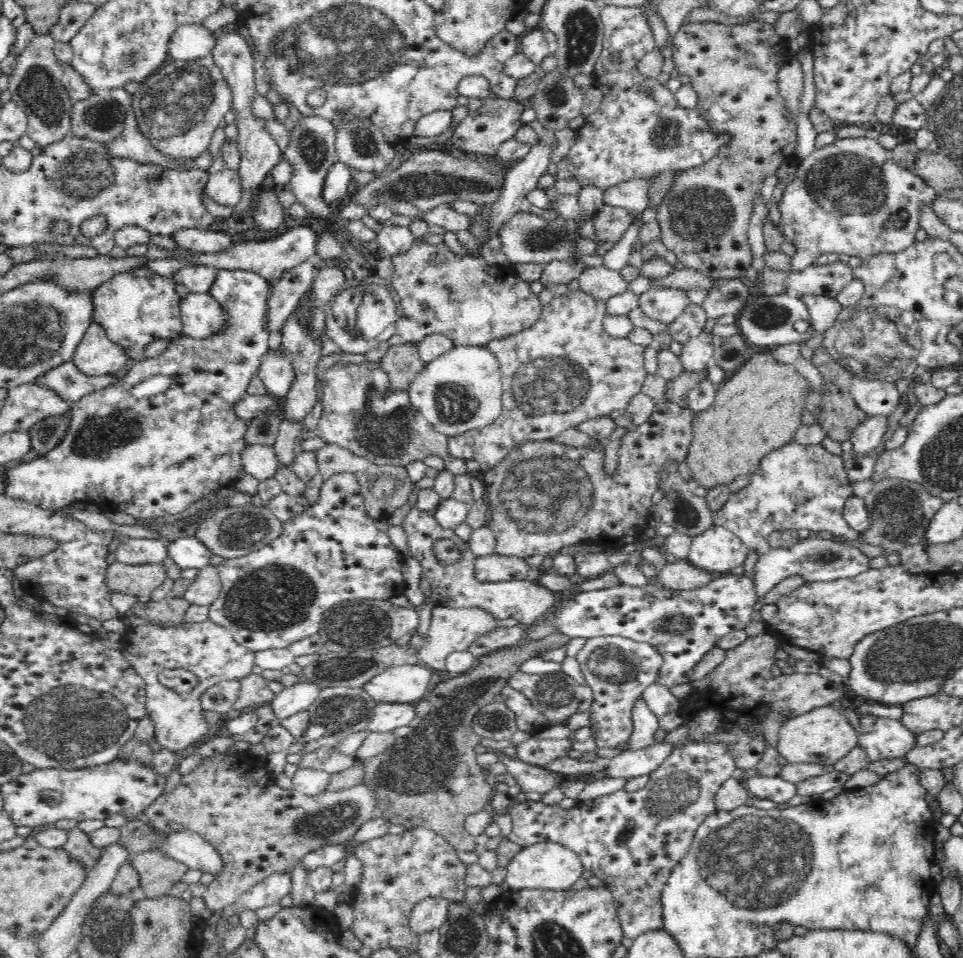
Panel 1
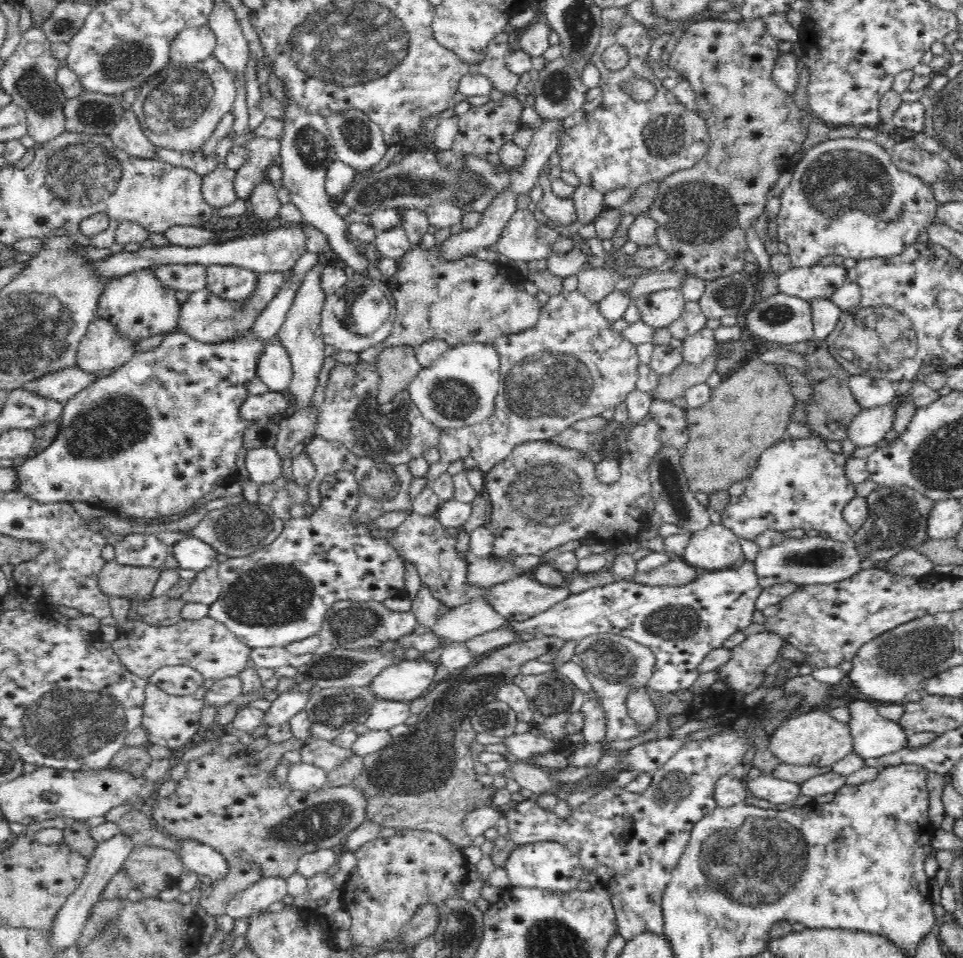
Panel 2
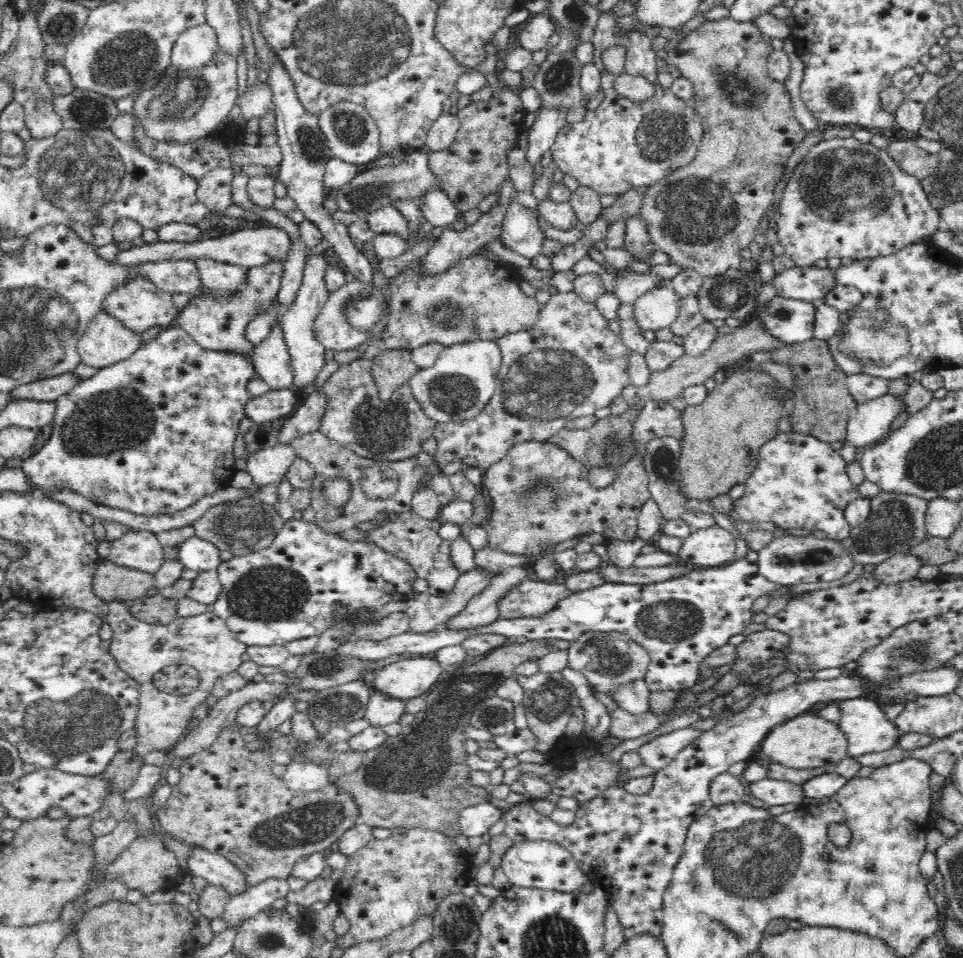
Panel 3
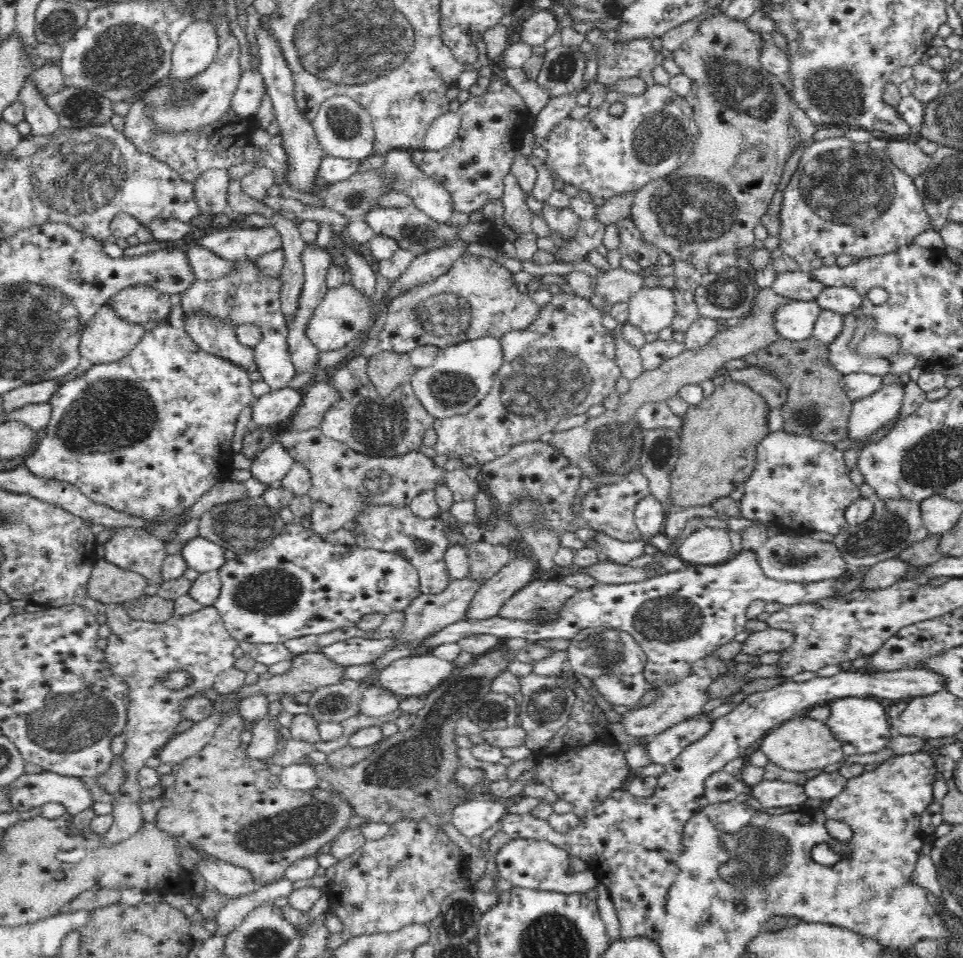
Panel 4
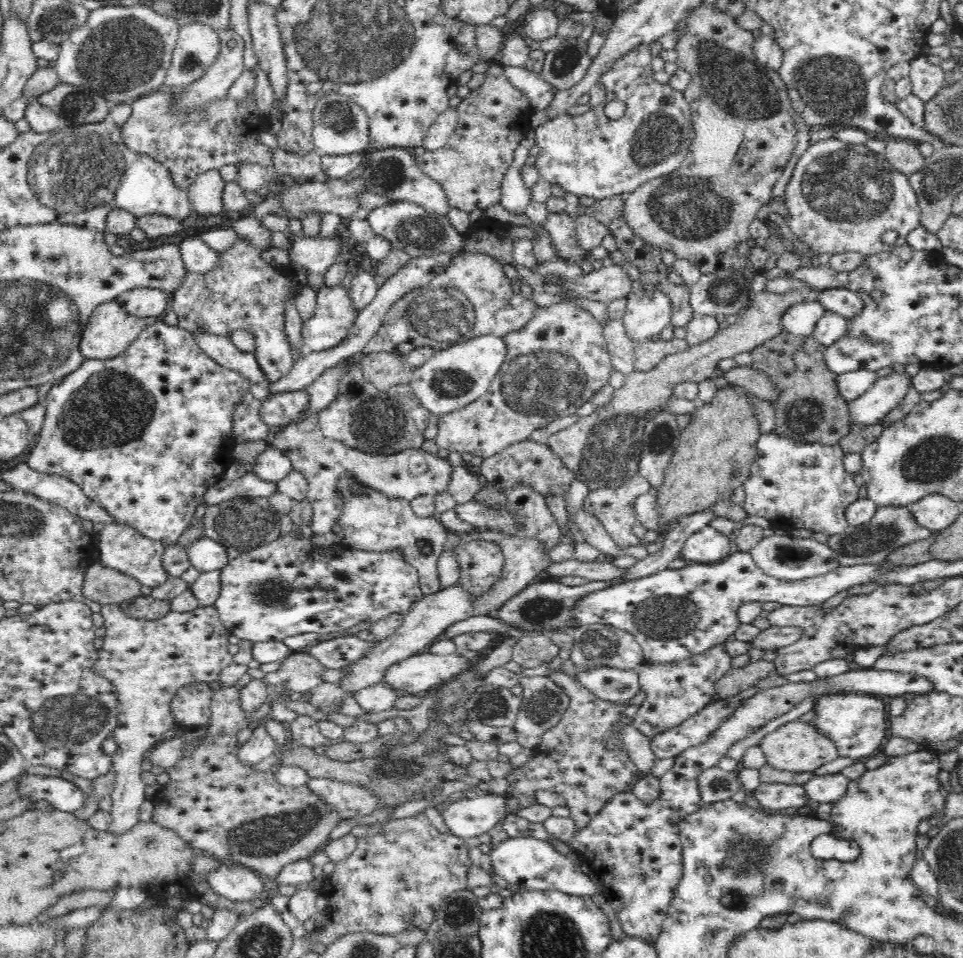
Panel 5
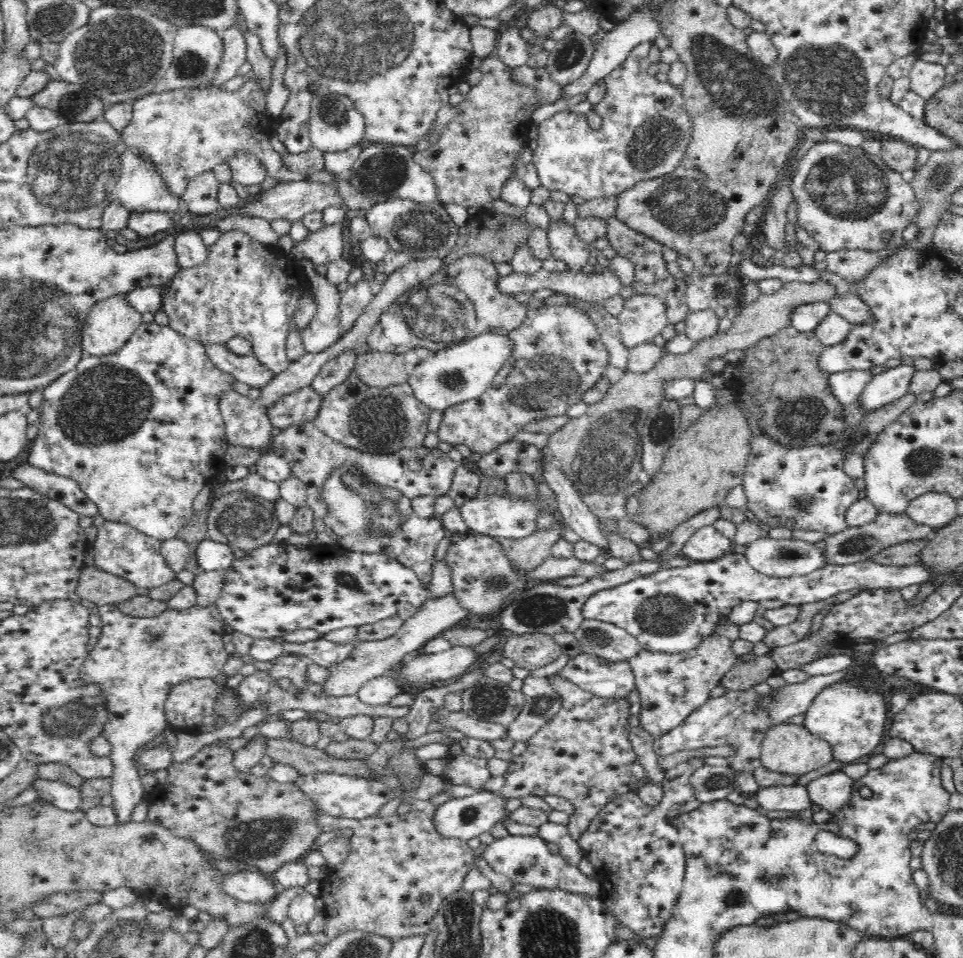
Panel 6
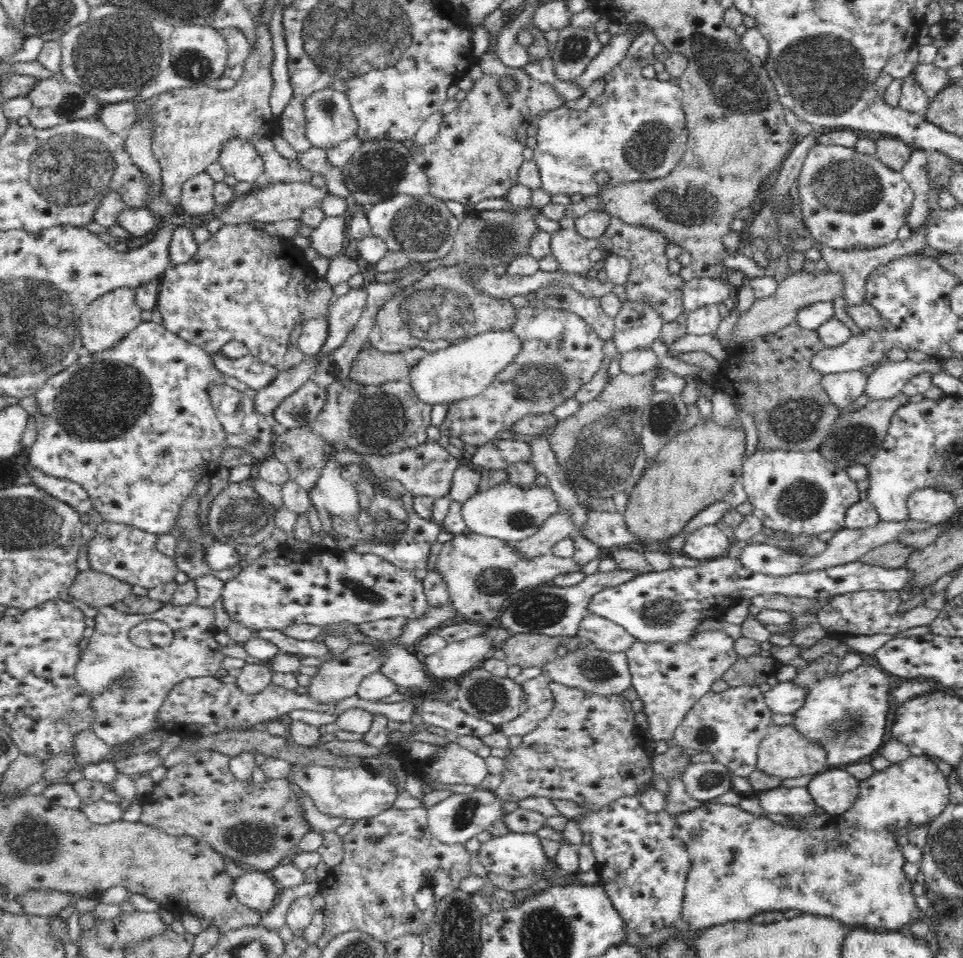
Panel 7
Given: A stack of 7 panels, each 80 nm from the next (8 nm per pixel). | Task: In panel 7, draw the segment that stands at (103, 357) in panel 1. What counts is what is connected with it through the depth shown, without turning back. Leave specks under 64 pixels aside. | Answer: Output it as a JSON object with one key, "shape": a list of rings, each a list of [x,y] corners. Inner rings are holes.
{"shape":[[[119,288],[94,300],[79,321],[81,341],[90,353],[96,354],[109,351],[130,332],[142,324],[142,310],[136,305],[133,288]]]}

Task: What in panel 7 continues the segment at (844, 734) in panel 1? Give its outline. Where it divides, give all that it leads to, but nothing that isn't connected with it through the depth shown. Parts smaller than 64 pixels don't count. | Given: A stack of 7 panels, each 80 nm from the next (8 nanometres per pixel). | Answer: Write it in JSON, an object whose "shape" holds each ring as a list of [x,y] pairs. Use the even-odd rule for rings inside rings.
{"shape":[[[772,724],[758,751],[757,768],[780,778],[798,778],[804,774],[822,773],[827,770],[827,766],[827,752],[823,745],[806,739],[793,725]]]}

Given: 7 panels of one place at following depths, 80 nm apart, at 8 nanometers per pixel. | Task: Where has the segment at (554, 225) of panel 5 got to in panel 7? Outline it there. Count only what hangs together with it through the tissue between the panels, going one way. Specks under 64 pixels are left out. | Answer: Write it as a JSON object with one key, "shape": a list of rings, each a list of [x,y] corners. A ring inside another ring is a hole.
{"shape":[[[562,228],[551,234],[551,255],[560,263],[560,271],[591,275],[594,263],[589,256],[598,248],[599,242],[583,238],[575,228]]]}

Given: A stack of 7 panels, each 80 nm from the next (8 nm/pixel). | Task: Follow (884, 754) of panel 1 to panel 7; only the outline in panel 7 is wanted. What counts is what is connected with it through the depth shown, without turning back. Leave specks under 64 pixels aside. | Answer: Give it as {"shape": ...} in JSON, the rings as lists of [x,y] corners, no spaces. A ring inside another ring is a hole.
{"shape":[[[841,653],[824,654],[822,658],[812,661],[810,668],[799,670],[794,684],[810,689],[810,696],[802,710],[794,713],[796,722],[793,726],[804,734],[804,737],[823,745],[827,752],[827,769],[838,769],[859,760],[870,761],[874,752],[882,746],[886,734],[888,718],[888,692],[890,678],[879,666],[862,664],[860,668],[846,672],[842,676],[833,676],[841,664]]]}

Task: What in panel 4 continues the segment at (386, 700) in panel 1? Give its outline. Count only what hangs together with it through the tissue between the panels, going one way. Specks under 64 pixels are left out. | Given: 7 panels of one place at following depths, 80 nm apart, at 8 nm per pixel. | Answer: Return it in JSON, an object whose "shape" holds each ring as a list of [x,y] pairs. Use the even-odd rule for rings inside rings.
{"shape":[[[431,655],[396,660],[377,674],[377,685],[403,699],[435,690],[455,670],[453,661]]]}

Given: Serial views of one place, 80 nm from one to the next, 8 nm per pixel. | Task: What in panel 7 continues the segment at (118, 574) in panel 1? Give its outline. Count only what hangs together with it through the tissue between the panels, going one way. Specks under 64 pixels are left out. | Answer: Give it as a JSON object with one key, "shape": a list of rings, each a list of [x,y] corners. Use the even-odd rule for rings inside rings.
{"shape":[[[90,568],[78,573],[69,593],[70,596],[99,609],[106,605],[113,606],[114,603],[128,598],[132,594],[132,587],[133,585],[114,576]]]}

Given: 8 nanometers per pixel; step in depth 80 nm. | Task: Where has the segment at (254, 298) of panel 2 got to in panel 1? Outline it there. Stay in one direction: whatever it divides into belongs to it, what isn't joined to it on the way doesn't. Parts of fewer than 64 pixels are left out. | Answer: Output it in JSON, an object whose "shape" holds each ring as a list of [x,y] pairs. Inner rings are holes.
{"shape":[[[190,293],[181,298],[182,335],[207,338],[223,330],[227,316],[210,293]]]}

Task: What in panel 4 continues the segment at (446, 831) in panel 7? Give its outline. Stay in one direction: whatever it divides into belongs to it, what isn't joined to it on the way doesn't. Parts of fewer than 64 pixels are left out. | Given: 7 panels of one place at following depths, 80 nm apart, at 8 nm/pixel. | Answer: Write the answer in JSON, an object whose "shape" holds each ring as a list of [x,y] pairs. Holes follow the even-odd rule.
{"shape":[[[487,795],[456,806],[451,824],[464,836],[474,838],[501,820],[508,813],[506,807],[503,799],[494,799]]]}

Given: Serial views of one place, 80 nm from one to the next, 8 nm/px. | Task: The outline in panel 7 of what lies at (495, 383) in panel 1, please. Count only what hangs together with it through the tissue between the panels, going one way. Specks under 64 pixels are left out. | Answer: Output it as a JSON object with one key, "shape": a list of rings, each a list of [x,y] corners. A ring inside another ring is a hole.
{"shape":[[[513,330],[484,332],[424,355],[409,371],[408,380],[414,389],[414,394],[430,406],[450,404],[480,394],[521,351],[521,341],[515,334]]]}

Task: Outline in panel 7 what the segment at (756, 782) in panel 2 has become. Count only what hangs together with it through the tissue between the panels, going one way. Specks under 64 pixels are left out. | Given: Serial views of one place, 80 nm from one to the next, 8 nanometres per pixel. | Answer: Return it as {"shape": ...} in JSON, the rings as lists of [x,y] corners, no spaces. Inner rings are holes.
{"shape":[[[778,786],[760,791],[758,796],[765,814],[784,819],[790,814],[810,814],[817,805],[814,803],[807,787]]]}

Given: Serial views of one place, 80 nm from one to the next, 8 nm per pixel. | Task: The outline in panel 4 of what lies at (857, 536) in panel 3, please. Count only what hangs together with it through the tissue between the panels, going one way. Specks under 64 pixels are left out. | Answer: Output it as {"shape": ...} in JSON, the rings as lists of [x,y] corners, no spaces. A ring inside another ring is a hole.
{"shape":[[[874,498],[874,512],[866,522],[849,526],[842,534],[834,537],[833,543],[839,547],[851,570],[860,566],[874,566],[882,560],[906,550],[912,543],[924,540],[929,536],[928,529],[923,525],[921,502],[906,498]]]}

